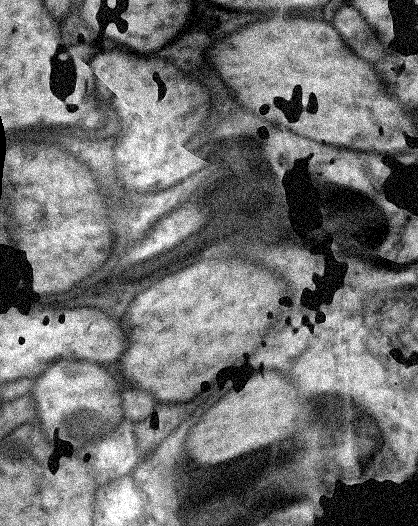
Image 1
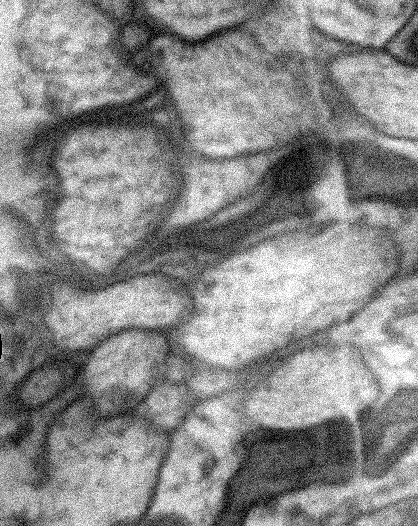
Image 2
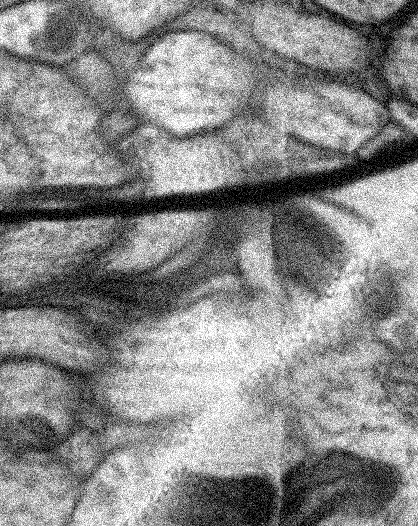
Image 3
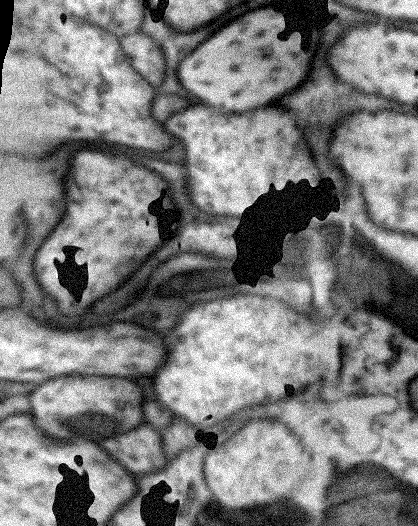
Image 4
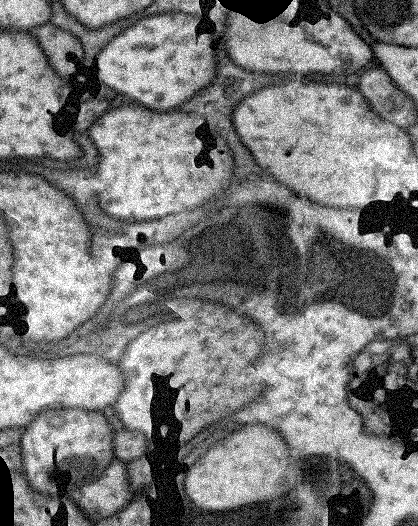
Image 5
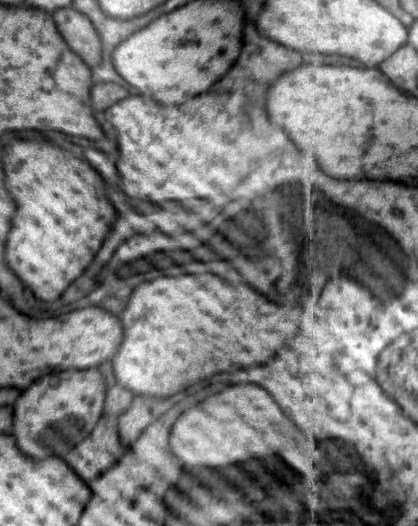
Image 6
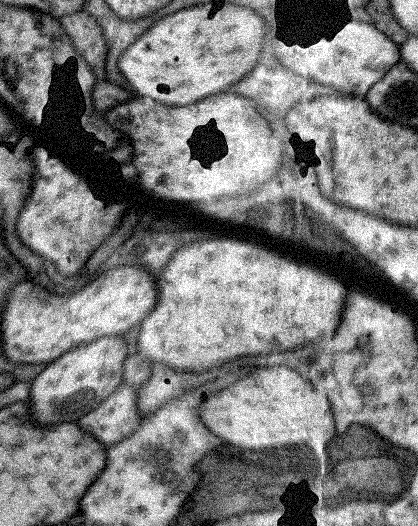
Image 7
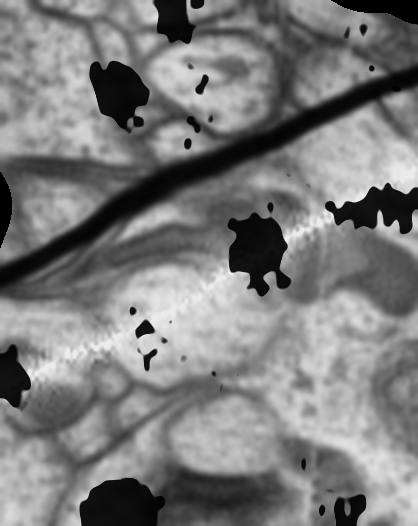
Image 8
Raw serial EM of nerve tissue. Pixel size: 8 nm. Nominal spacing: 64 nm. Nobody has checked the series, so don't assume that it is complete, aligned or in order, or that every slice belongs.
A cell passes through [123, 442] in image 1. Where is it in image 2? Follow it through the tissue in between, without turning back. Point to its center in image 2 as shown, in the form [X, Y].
[166, 407]

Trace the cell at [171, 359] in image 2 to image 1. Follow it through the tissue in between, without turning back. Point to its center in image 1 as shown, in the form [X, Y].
[135, 406]

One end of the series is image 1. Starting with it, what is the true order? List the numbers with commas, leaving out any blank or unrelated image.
1, 5, 8, 6, 4, 7, 3, 2

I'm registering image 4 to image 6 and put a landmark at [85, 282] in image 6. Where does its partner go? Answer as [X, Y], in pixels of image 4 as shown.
[111, 298]

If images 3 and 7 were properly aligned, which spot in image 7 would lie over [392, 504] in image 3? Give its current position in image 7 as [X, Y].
[416, 487]

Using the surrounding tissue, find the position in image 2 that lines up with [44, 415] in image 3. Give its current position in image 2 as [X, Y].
[124, 381]

